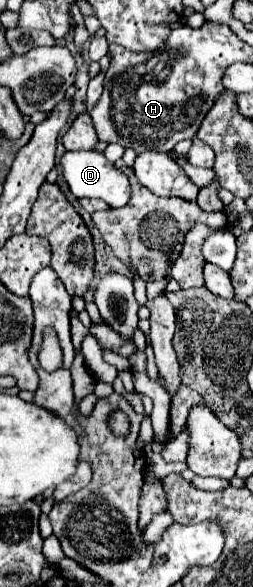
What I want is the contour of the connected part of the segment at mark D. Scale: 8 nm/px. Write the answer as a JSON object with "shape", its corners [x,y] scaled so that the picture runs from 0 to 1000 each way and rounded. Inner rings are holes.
{"shape":[[[328,256],[257,259],[241,269],[241,290],[249,290],[249,300],[257,300],[281,327],[304,337],[391,337],[391,341],[415,341],[439,354],[470,354],[518,334],[502,300],[478,290],[462,290],[407,262],[391,262],[375,256],[368,259],[328,259]]]}

